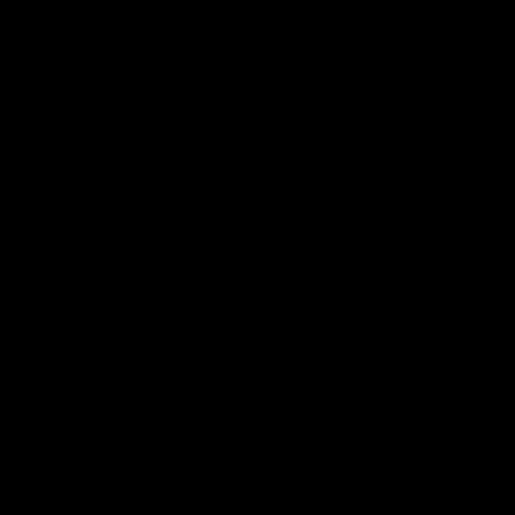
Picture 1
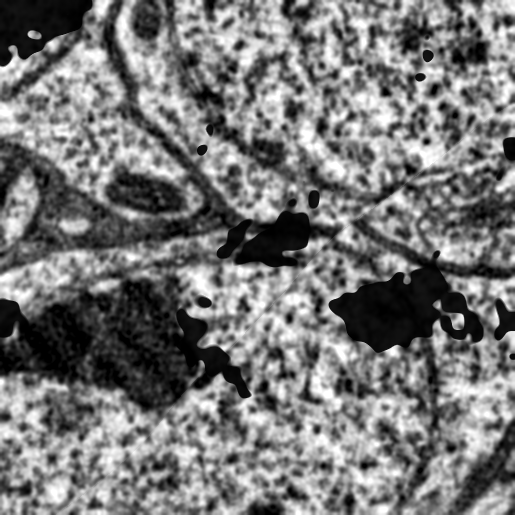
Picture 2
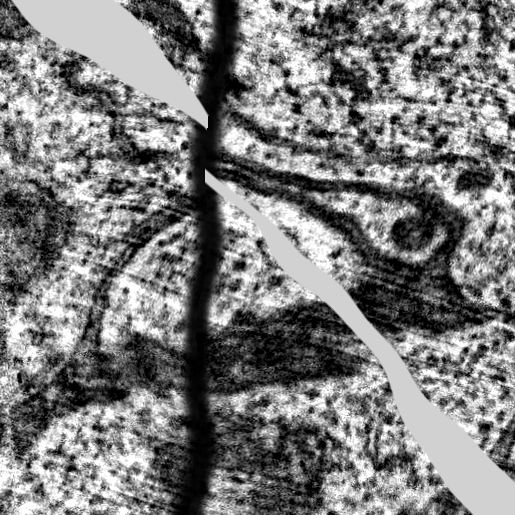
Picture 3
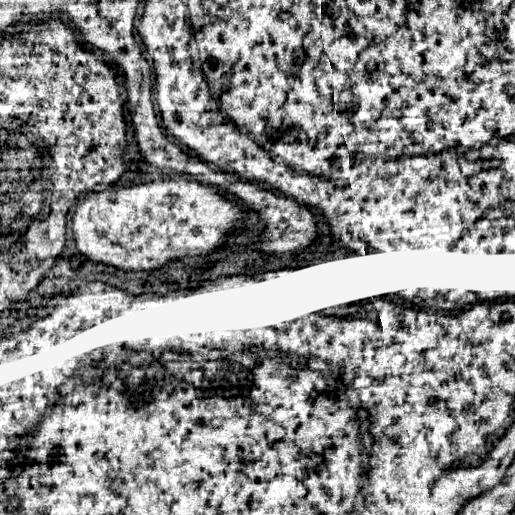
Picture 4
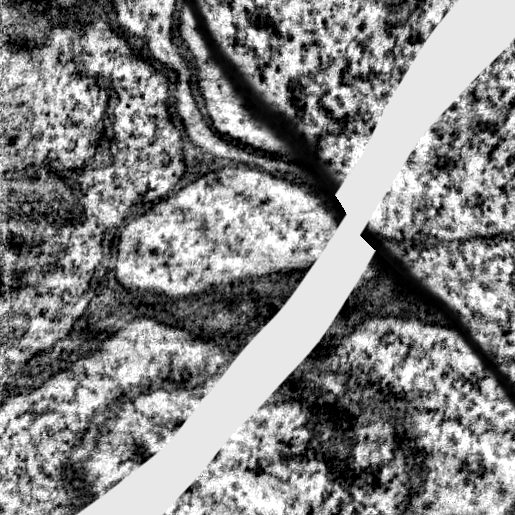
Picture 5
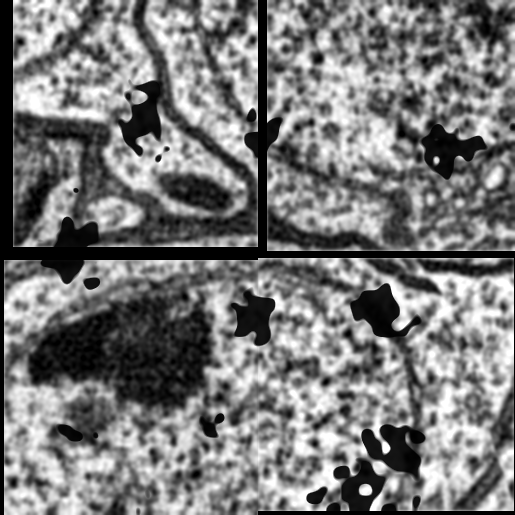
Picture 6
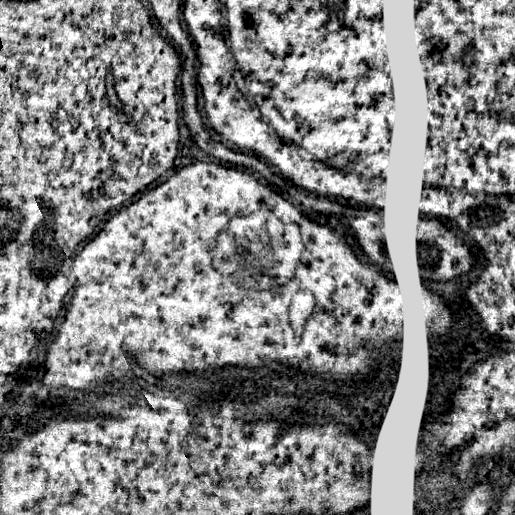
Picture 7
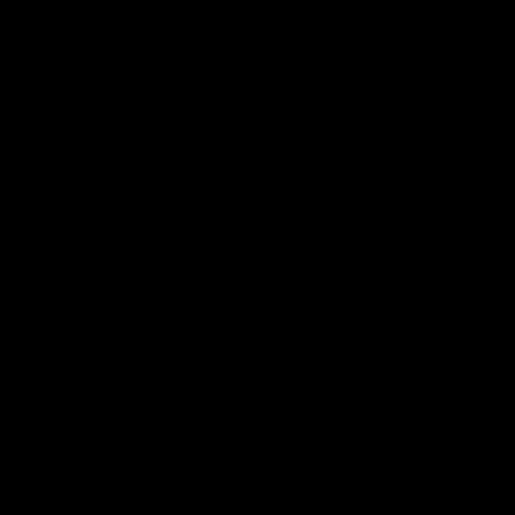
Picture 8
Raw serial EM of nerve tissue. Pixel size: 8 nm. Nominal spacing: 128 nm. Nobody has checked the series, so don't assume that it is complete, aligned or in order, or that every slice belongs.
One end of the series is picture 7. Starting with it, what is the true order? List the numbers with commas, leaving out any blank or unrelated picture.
7, 3, 5, 4, 6, 2

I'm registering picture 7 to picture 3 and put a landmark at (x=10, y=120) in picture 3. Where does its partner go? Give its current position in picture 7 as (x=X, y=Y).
(x=24, y=69)

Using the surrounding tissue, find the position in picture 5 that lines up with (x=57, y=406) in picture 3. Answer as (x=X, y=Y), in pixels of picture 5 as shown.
(x=47, y=395)

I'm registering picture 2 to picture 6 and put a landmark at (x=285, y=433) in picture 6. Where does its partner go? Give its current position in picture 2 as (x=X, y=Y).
(x=292, y=417)

